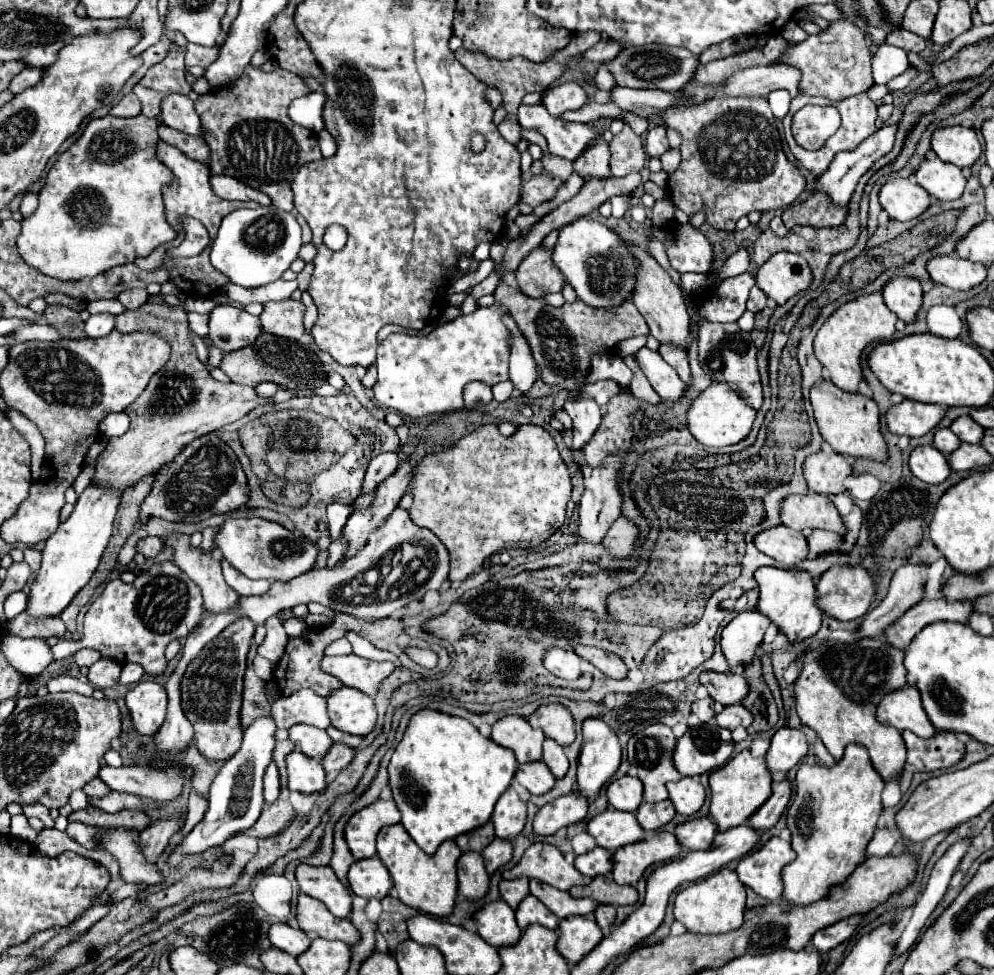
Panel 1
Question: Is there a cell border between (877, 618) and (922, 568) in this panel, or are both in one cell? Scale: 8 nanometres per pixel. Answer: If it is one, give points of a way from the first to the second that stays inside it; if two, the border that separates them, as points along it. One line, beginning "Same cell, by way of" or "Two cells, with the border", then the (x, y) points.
Same cell, by way of (896, 589)

